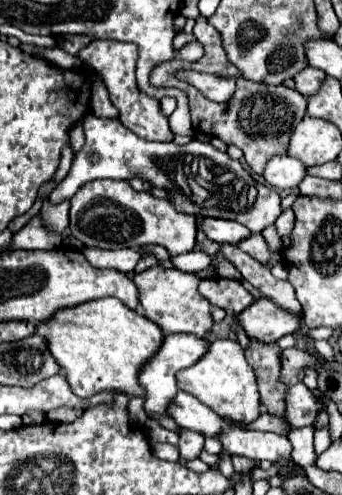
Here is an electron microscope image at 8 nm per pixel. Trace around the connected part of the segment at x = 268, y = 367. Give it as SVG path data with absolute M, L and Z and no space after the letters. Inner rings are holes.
M250 341L246 349L246 361L254 369L258 391L266 411L270 415L278 415L284 419L284 393L288 387L278 383L280 373L280 349L276 343L262 345L258 341Z

